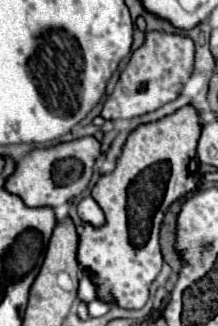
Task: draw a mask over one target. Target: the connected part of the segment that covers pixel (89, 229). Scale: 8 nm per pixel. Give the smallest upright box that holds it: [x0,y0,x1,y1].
[78,106,200,310]

